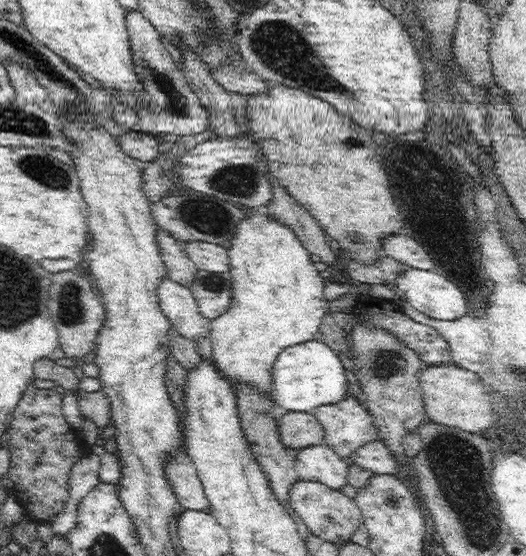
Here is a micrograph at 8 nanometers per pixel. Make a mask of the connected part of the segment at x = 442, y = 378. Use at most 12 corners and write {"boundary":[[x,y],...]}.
{"boundary":[[451,363],[421,369],[428,421],[492,429],[491,394]]}

